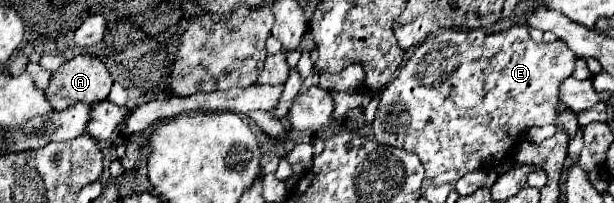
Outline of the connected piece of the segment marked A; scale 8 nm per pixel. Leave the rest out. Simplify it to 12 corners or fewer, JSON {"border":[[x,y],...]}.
{"border":[[94,55],[52,73],[44,95],[56,111],[100,103],[112,77]]}

